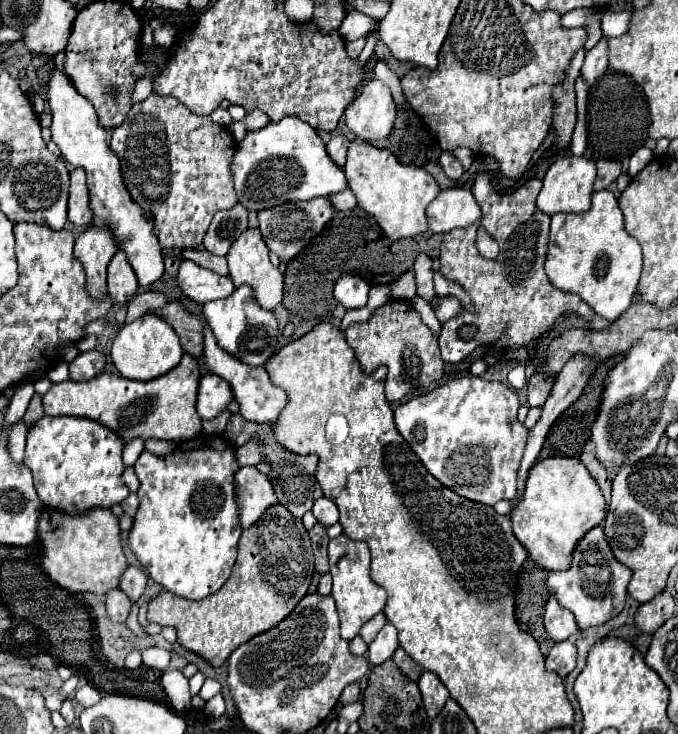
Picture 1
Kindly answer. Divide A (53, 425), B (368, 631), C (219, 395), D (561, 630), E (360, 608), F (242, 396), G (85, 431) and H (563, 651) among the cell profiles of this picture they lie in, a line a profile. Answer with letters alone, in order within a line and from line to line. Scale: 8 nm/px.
A G
B
C
D
E
F
H

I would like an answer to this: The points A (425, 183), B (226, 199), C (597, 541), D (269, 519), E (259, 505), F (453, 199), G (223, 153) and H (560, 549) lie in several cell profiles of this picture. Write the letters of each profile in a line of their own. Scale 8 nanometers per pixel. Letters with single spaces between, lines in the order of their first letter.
A
B G
C
D
E
F
H

